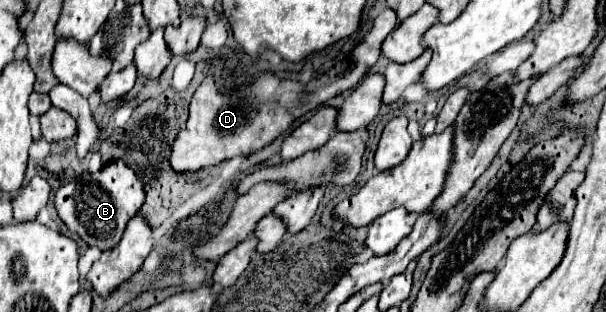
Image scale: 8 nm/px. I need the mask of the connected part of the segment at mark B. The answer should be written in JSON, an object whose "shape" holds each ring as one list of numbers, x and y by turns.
{"shape":[[116,161,106,165,98,173,84,173,80,179,60,187,54,203,58,215,72,233,76,233,88,245,96,245,102,251,110,251,120,241,126,223,144,205,144,189,136,173,130,167,126,167,124,161]]}

